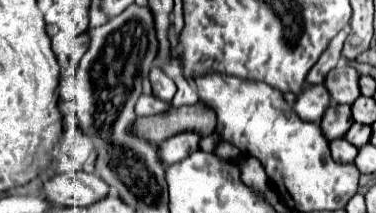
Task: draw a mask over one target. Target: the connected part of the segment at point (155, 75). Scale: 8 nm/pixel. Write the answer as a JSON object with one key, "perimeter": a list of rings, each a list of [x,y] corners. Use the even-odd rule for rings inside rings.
{"perimeter":[[[152,67],[152,71],[150,71],[150,83],[152,83],[152,93],[158,99],[162,99],[166,103],[172,101],[174,93],[176,93],[176,85],[174,85],[174,81],[160,67]]]}

